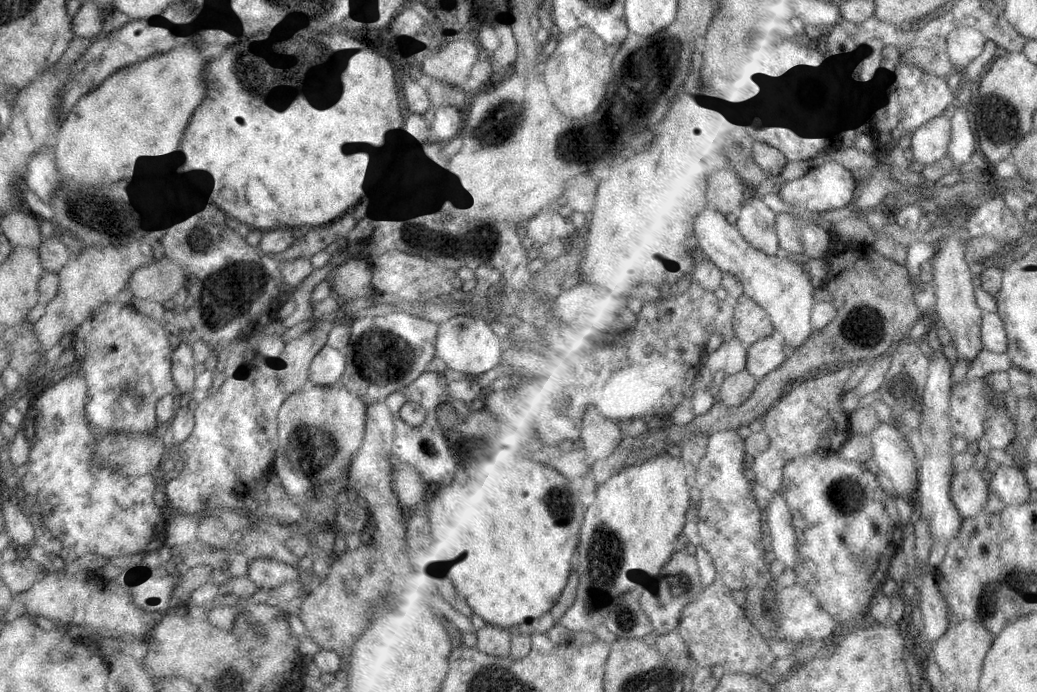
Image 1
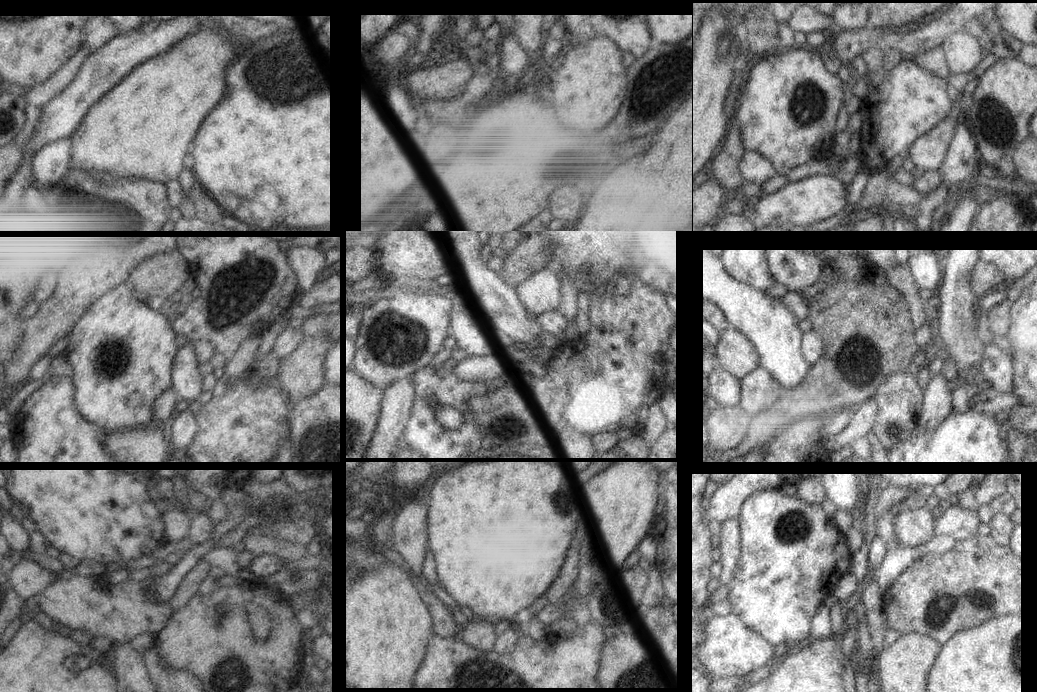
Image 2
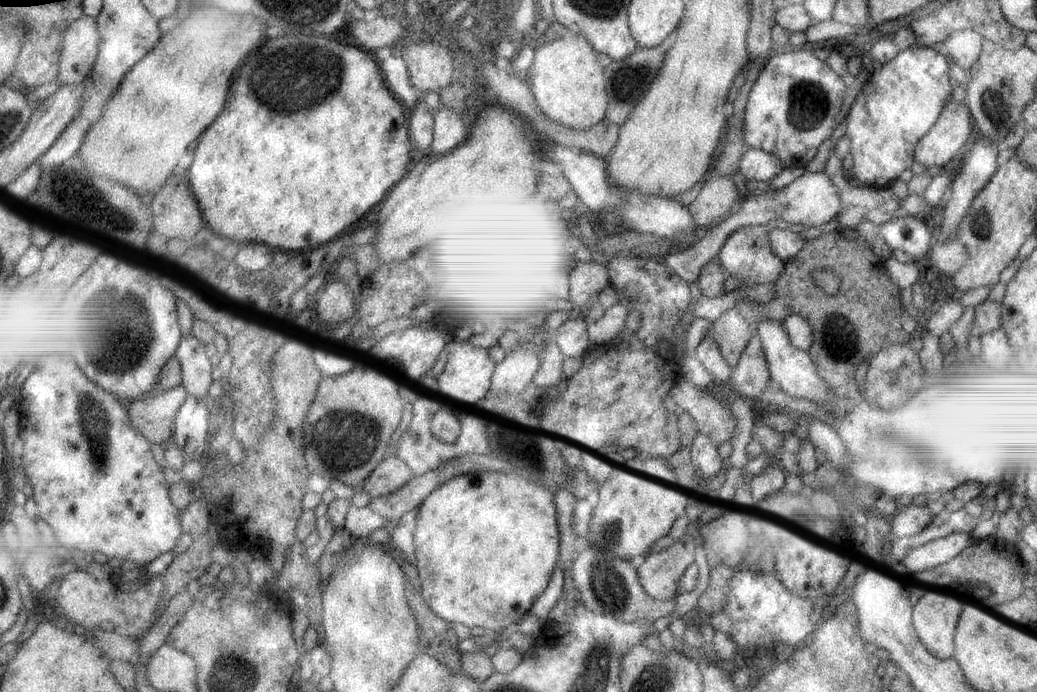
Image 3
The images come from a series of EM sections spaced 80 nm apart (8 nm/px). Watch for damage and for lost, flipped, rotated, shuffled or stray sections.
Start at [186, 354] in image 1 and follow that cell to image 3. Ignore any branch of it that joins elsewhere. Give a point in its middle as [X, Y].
[199, 375]

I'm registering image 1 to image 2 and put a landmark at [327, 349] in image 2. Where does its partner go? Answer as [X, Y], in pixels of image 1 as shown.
[308, 354]

